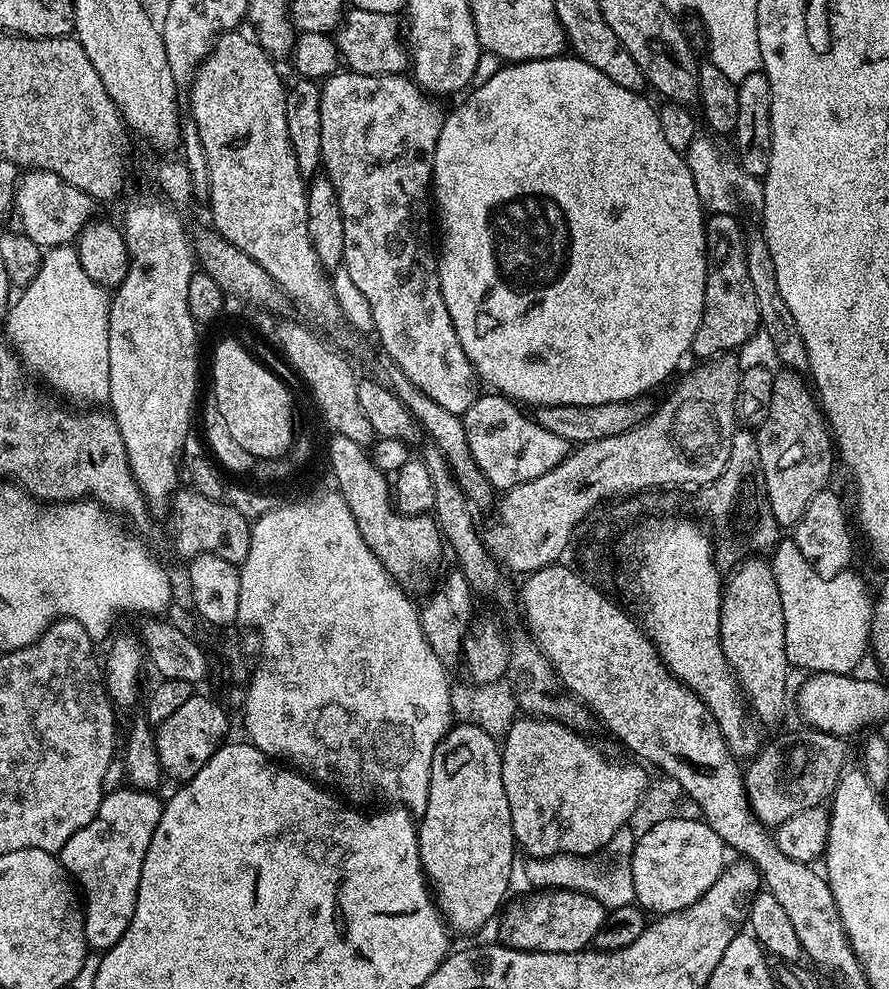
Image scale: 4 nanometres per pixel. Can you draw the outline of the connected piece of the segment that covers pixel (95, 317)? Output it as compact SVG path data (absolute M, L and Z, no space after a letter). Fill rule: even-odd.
M72 244L50 248L44 252L44 261L38 274L34 274L34 282L30 282L30 286L22 289L15 297L14 303L9 307L6 317L6 323L8 323L6 335L13 344L25 369L37 377L44 376L43 383L53 393L61 392L61 394L56 394L61 397L69 396L69 398L64 397L69 401L89 400L92 403L89 405L100 406L107 401L110 394L109 303L109 289L94 283L90 274L86 274L86 270L82 270L82 262Z

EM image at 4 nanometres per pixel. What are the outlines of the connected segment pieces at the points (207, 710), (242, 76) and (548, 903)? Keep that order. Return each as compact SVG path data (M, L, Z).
M193 694L190 702L166 718L154 732L158 758L163 768L163 775L173 776L176 782L187 782L206 766L206 762L216 753L217 748L225 743L228 732L228 716L220 704L215 704L208 696Z
M240 30L227 32L216 41L212 52L201 62L190 87L190 94L192 94L190 116L197 123L198 134L201 135L203 149L206 152L206 162L209 163L209 192L206 200L207 203L212 203L211 227L220 235L225 236L238 250L250 254L250 258L254 258L254 262L258 262L258 266L262 266L262 270L266 270L266 274L270 274L270 278L274 278L274 282L284 291L284 295L288 297L289 301L296 303L297 300L318 323L325 324L328 328L336 328L339 324L345 323L345 318L338 304L338 298L332 289L329 273L326 271L324 263L318 258L318 254L314 250L314 242L310 238L306 176L305 173L298 170L298 162L294 156L294 150L290 144L290 134L286 128L286 98L284 97L286 84L280 81L280 72L272 65L275 64L273 57L269 56L264 51L264 47L251 35L248 35L249 37L243 36L241 32Z
M536 890L533 893L533 896L528 896L525 900L516 900L513 904L511 901L503 909L504 921L500 924L499 939L508 947L523 952L582 952L595 941L606 915L606 909L602 902L598 902L598 898L571 890Z

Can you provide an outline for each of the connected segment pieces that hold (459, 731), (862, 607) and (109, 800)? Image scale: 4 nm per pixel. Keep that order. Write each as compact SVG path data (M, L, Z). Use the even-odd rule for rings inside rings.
M453 723L452 729L438 742L434 750L432 759L432 769L430 770L430 794L428 795L428 805L426 810L419 817L418 831L420 833L420 861L424 867L424 875L434 893L436 905L440 907L440 913L445 921L453 929L460 932L476 932L492 915L499 913L505 907L506 899L504 895L508 892L508 887L512 884L512 859L518 856L517 842L514 838L514 830L510 822L510 802L506 802L506 786L502 786L502 758L500 757L502 748L496 740L484 728L479 728L476 724Z
M784 538L770 556L774 578L778 582L778 594L782 598L782 614L786 622L786 658L793 669L805 668L805 673L833 672L847 676L855 673L864 652L870 648L872 631L873 597L868 597L864 584L852 570L839 572L834 578L822 578L810 566L810 562L798 550L795 539Z
M125 787L117 792L109 791L98 806L96 817L82 826L82 830L78 830L78 834L74 834L74 838L70 838L58 853L64 871L82 893L84 933L92 950L113 948L122 934L126 934L134 918L142 862L160 821L162 800L156 797L155 791Z

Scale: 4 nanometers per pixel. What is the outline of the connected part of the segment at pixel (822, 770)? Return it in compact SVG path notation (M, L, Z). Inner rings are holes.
M800 726L797 732L784 732L777 740L772 740L769 744L767 741L749 763L753 764L743 769L748 806L757 820L765 826L777 826L796 814L801 814L807 808L815 808L821 802L827 801L849 763L848 748L844 744L847 743L841 737L829 732L819 732L811 726Z

